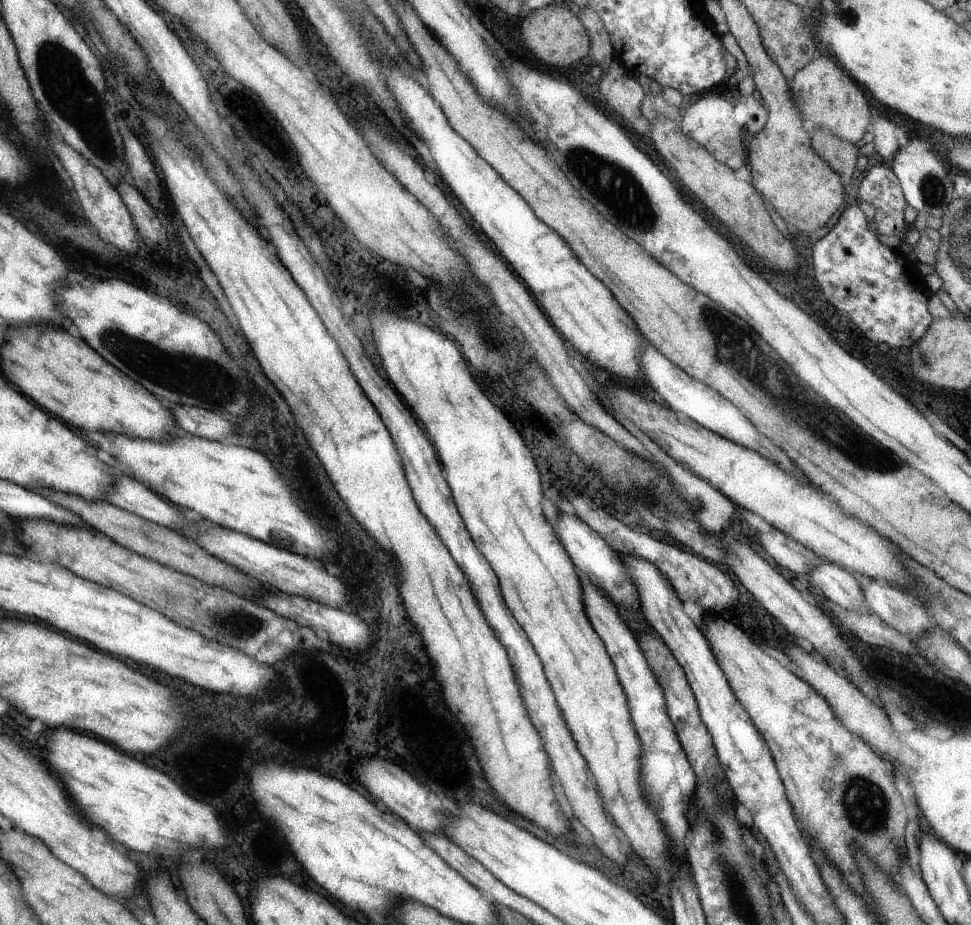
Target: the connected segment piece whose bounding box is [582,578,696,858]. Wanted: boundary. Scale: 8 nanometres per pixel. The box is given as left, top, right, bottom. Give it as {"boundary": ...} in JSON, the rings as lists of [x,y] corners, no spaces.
{"boundary":[[[582,578],[582,600],[584,600],[588,620],[592,622],[596,634],[602,638],[602,642],[616,666],[620,684],[628,696],[632,724],[642,742],[642,786],[644,786],[646,798],[656,806],[660,822],[662,822],[668,838],[674,844],[674,852],[684,858],[684,852],[688,847],[684,846],[684,840],[686,840],[684,836],[688,832],[686,812],[690,806],[690,796],[696,788],[696,776],[688,764],[688,758],[676,736],[675,726],[668,716],[667,704],[664,704],[664,694],[662,694],[650,666],[646,664],[644,654],[640,650],[634,634],[630,632],[626,622],[620,620],[616,606],[612,606],[612,602],[604,594],[604,590],[600,590],[592,580]]]}

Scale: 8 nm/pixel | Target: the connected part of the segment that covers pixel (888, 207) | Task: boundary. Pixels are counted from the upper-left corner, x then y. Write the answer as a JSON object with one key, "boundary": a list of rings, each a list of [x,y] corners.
{"boundary":[[[884,164],[871,168],[858,187],[857,196],[861,202],[874,206],[873,220],[880,234],[904,238],[907,231],[904,219],[907,204],[900,182],[890,167]]]}

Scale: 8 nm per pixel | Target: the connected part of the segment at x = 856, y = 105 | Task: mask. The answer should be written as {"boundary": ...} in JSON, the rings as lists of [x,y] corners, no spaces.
{"boundary":[[[822,54],[818,59],[808,62],[796,72],[792,82],[789,82],[789,88],[794,108],[798,110],[805,129],[828,130],[828,134],[852,144],[860,141],[870,129],[871,107],[867,94],[846,74],[846,70],[840,68],[834,58]]]}

